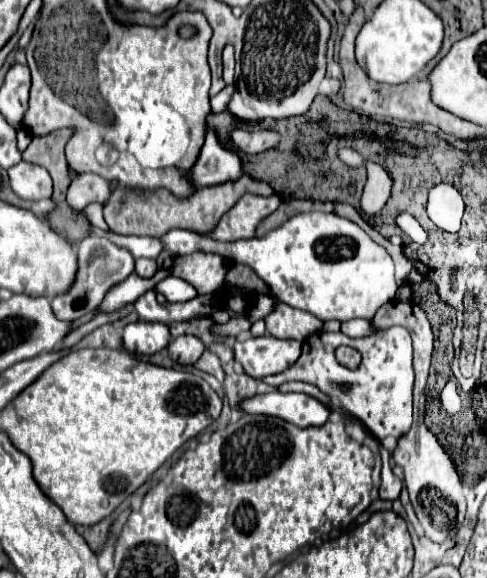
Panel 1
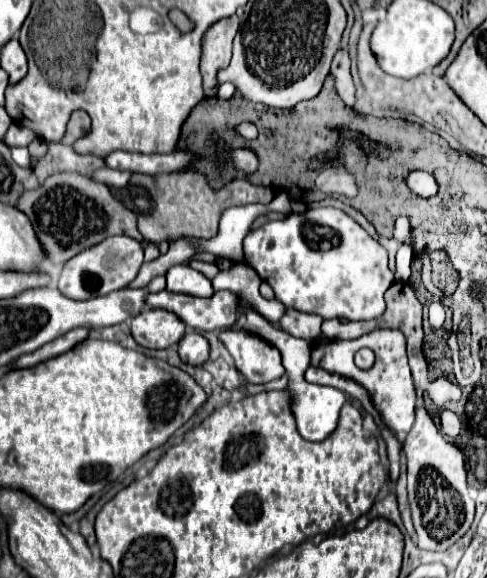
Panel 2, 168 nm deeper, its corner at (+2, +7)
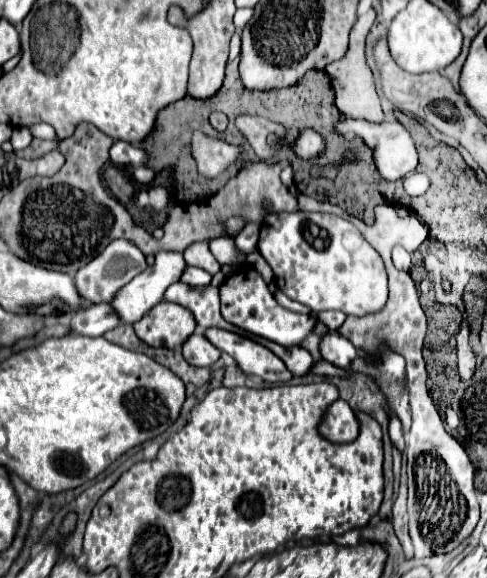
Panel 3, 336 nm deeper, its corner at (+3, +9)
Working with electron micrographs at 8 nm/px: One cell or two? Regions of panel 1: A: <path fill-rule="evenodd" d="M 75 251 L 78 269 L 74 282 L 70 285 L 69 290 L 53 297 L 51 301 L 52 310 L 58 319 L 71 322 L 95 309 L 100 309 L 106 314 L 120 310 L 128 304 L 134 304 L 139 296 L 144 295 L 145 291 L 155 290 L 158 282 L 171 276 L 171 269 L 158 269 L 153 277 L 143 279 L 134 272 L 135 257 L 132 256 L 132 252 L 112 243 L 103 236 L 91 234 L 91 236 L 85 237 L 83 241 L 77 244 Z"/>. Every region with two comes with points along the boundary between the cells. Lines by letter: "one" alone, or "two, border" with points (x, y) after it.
A: two, border (134, 272), (118, 282), (103, 297), (103, 301), (99, 305), (100, 308)

